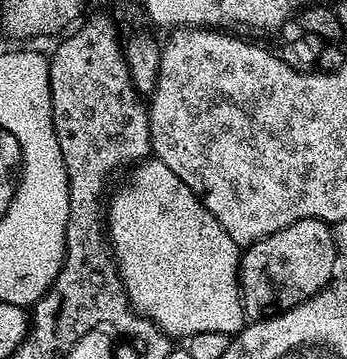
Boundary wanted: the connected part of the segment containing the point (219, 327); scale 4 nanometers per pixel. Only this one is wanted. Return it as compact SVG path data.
M147 157L130 173L126 183L115 189L111 199L109 196L104 226L131 307L141 318L150 320L163 335L175 340L188 341L196 333L233 336L241 331L247 318L242 307L242 286L238 284L240 244L228 237L224 225L208 213L192 189L188 189L164 161Z

